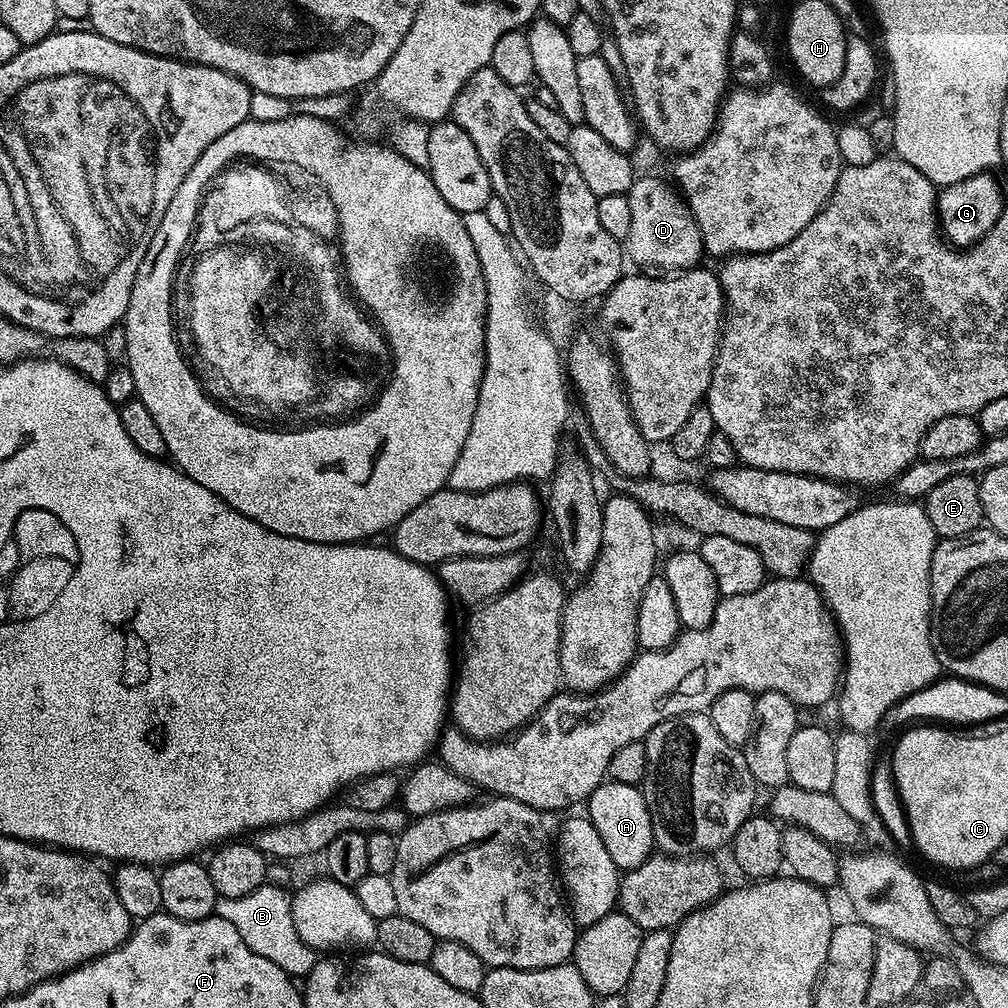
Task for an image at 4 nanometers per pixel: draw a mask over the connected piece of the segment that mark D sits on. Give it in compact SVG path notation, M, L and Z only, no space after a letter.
M657 175L637 177L626 198L631 211L630 234L624 241L629 258L645 276L665 277L681 271L688 271L701 263L704 256L704 243L701 231L693 220L692 211L684 202L675 187L669 186Z

